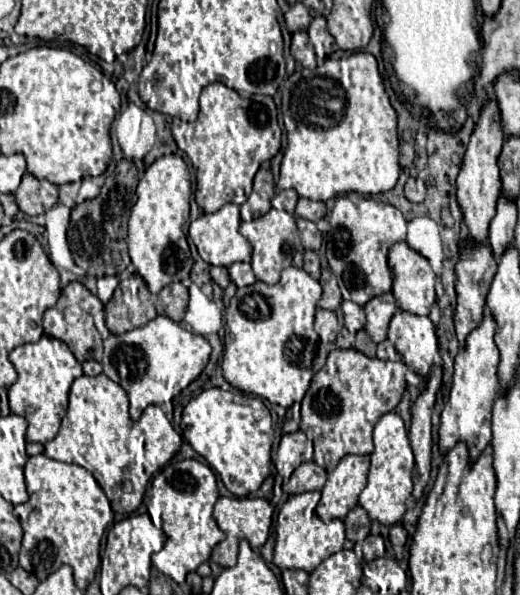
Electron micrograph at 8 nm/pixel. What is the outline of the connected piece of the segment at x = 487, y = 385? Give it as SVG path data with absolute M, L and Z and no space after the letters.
M485 313L479 327L473 329L465 339L465 349L455 357L455 373L453 385L449 393L449 401L441 413L439 427L439 445L443 451L449 451L457 441L465 441L469 447L471 459L477 459L479 453L491 443L491 409L495 395L499 391L497 365L499 365L499 349L493 341L495 335L495 319L491 313Z

